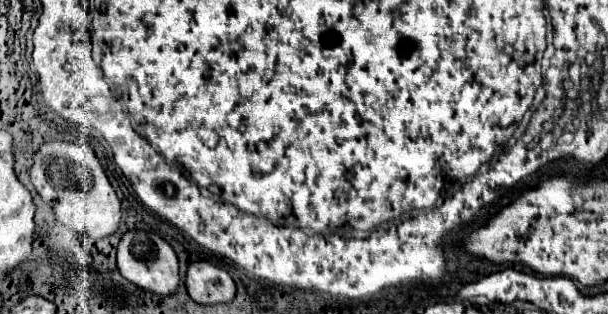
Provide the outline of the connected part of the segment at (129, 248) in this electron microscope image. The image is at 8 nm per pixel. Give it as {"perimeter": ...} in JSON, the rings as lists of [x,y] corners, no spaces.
{"perimeter":[[[128,230],[118,244],[118,270],[120,274],[130,280],[132,284],[156,292],[156,294],[170,294],[178,286],[178,258],[172,246],[158,234],[146,230]]]}

